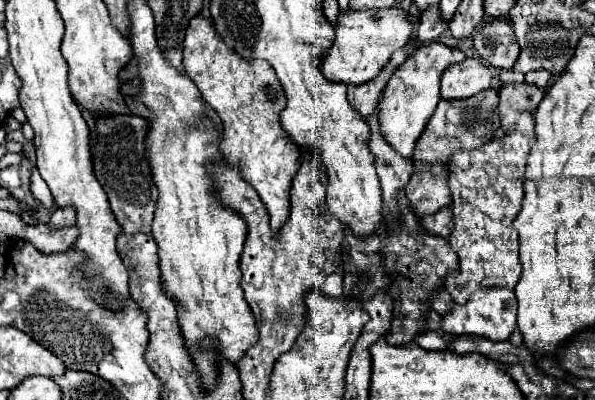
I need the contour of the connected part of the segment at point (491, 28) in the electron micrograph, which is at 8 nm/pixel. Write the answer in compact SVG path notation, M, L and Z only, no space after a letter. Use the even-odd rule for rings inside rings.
M484 21L472 39L478 55L496 69L512 69L520 55L520 45L510 21Z

